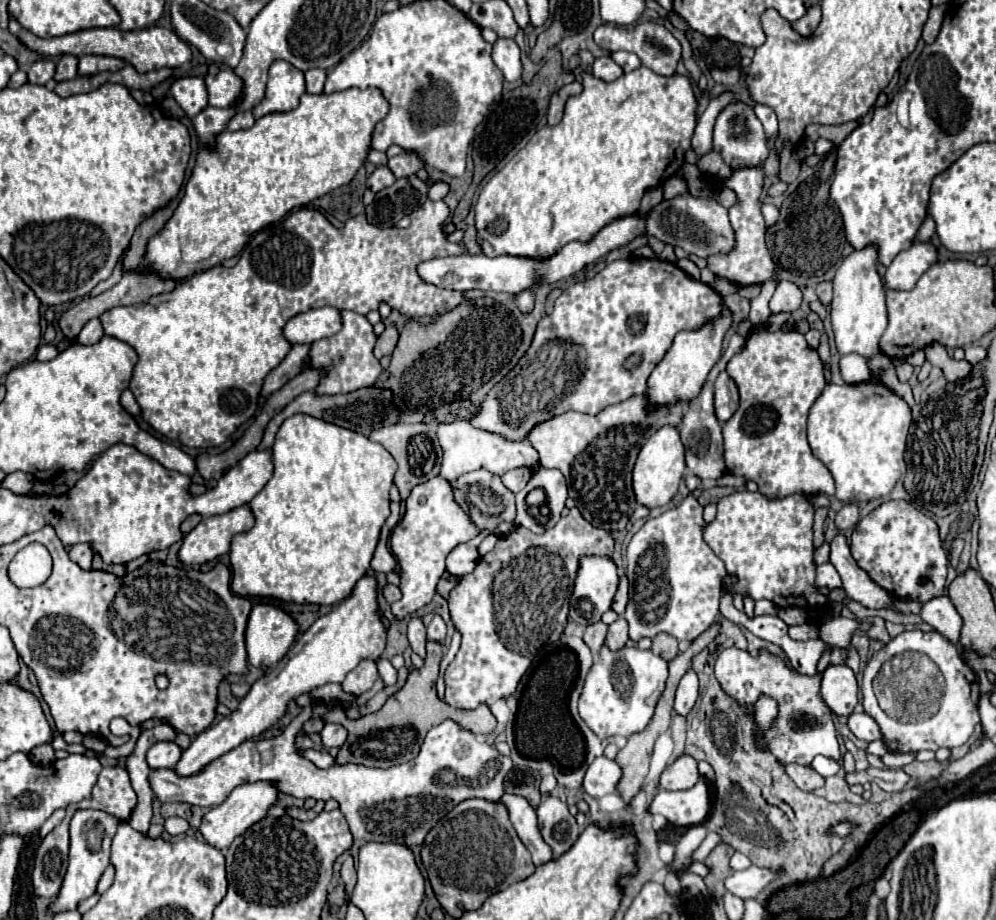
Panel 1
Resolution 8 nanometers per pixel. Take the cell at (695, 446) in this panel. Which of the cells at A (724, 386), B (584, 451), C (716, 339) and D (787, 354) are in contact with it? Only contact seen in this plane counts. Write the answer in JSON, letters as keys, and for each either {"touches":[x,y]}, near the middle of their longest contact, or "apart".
{"A":{"touches":[714,397]},"B":{"touches":[682,415]},"C":{"touches":[705,379]},"D":{"touches":[722,448]}}

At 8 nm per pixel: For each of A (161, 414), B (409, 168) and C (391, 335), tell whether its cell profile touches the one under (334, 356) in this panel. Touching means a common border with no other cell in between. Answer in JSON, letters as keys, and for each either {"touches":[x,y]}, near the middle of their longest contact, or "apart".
{"A":{"touches":[353,311]},"B":"apart","C":{"touches":[373,349]}}

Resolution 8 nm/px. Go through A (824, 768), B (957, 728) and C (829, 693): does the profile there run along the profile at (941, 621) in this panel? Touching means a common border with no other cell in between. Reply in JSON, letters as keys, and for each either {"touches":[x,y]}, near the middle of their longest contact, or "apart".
{"A":"apart","B":{"touches":[945,637]},"C":"apart"}

